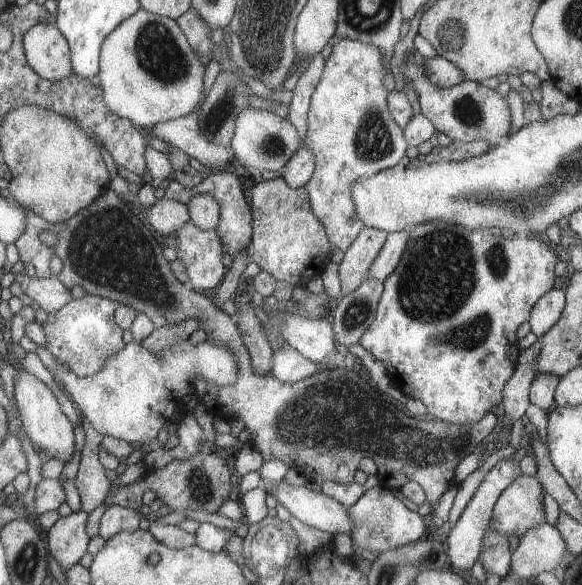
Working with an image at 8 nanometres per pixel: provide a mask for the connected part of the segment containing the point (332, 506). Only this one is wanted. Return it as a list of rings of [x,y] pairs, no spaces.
[[[280,480],[272,492],[264,492],[273,495],[276,502],[290,512],[290,516],[309,527],[332,535],[347,534],[352,528],[348,512],[342,504],[304,485],[292,486]]]

